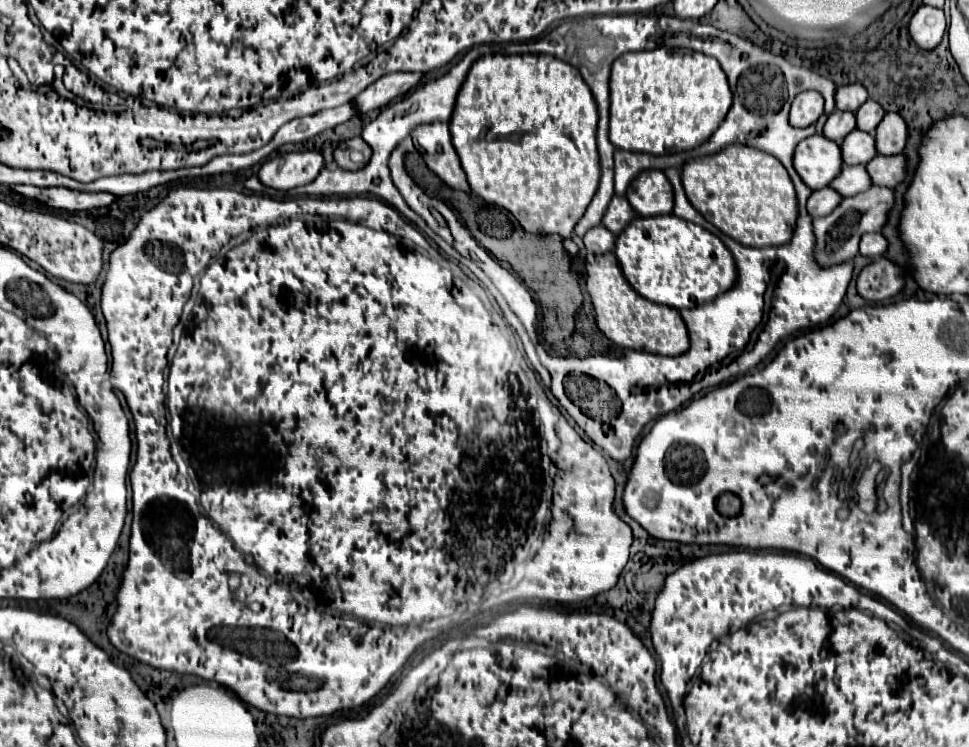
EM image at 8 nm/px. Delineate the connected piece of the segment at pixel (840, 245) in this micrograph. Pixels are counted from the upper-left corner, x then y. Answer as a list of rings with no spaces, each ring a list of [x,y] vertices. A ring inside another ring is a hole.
[[[869,187],[867,191],[843,199],[831,215],[813,219],[813,233],[815,233],[815,247],[813,259],[819,267],[835,267],[841,263],[851,263],[857,255],[859,239],[865,233],[881,231],[887,221],[887,211],[893,207],[893,191],[885,187]]]

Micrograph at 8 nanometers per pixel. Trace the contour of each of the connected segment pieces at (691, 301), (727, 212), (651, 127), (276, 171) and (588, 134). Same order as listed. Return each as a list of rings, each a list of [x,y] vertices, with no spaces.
[[[675,215],[635,217],[613,249],[629,285],[645,299],[675,309],[691,309],[729,291],[737,279],[729,249],[707,229]]]
[[[727,145],[719,153],[685,161],[681,183],[689,203],[719,231],[747,247],[783,245],[791,239],[797,199],[785,167],[769,153],[749,145]]]
[[[657,47],[653,51],[623,53],[613,61],[609,81],[609,141],[625,151],[669,155],[675,151],[693,149],[713,135],[715,127],[719,127],[723,115],[727,115],[731,107],[727,77],[723,75],[717,59],[689,49]]]
[[[317,151],[285,153],[279,155],[259,169],[257,177],[265,187],[277,191],[289,191],[299,185],[307,185],[323,167],[323,157]]]
[[[485,55],[473,63],[473,67],[469,69],[469,73],[457,93],[455,109],[453,109],[453,115],[449,121],[449,131],[451,131],[453,147],[461,159],[461,167],[467,175],[471,191],[475,195],[513,213],[513,217],[519,221],[519,225],[529,233],[537,233],[537,235],[557,233],[563,239],[569,239],[575,223],[583,217],[583,211],[587,209],[587,203],[591,203],[591,199],[597,191],[597,185],[599,185],[599,153],[597,153],[597,143],[595,143],[597,119],[599,119],[597,103],[591,95],[591,89],[587,87],[581,73],[573,65],[569,65],[557,57],[551,57],[551,55]]]

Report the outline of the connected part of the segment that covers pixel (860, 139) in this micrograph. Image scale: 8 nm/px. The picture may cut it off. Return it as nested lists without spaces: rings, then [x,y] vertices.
[[[851,131],[843,141],[841,141],[841,159],[843,165],[867,165],[875,157],[875,145],[873,145],[873,135],[865,131]]]

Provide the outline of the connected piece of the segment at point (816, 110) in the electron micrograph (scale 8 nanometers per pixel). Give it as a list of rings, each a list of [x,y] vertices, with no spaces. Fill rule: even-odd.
[[[803,91],[795,97],[789,111],[793,127],[809,127],[823,115],[823,97],[817,91]]]

